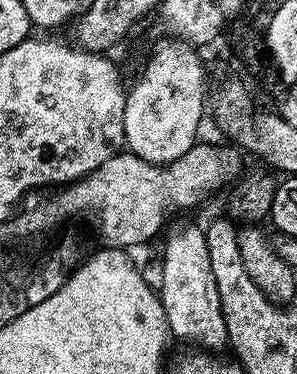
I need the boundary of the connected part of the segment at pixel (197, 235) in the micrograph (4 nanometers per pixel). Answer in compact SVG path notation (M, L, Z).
M185 225L166 239L165 258L161 261L159 296L169 332L174 338L186 337L189 341L198 341L201 344L198 346L209 351L226 348L229 336L215 287L215 275L211 271L204 228L196 229L193 225Z

